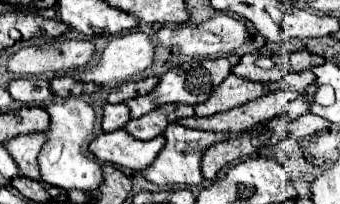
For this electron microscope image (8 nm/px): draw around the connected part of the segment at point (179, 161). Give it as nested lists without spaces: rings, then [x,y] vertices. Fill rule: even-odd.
[[[168,124],[168,128],[164,130],[164,136],[166,136],[166,146],[160,150],[158,158],[154,160],[154,164],[146,170],[142,170],[144,178],[148,178],[150,182],[158,184],[158,186],[172,186],[172,184],[190,184],[190,186],[198,186],[202,184],[204,176],[202,176],[202,168],[200,168],[200,162],[202,162],[202,156],[204,156],[204,150],[208,150],[210,146],[218,144],[218,142],[224,142],[224,140],[230,140],[230,138],[238,138],[242,134],[248,134],[252,132],[246,130],[246,132],[236,132],[236,134],[222,134],[222,132],[204,132],[204,130],[190,130],[190,128],[184,128],[180,124]],[[182,142],[182,150],[178,150],[178,144]]]

